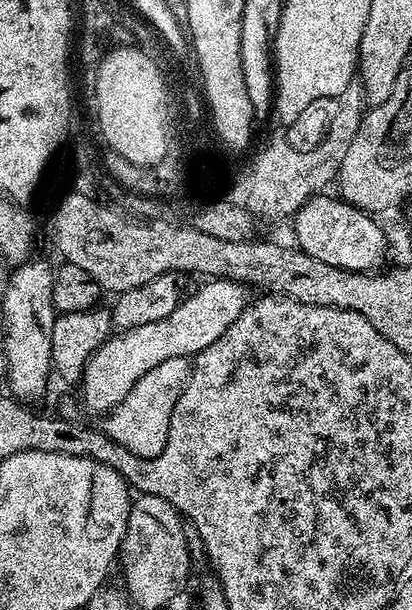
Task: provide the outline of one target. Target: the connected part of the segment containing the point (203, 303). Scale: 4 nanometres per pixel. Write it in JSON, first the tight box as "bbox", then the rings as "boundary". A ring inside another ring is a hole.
{"bbox":[78,278,250,416],"boundary":[[[217,278],[205,281],[205,286],[200,286],[192,295],[185,297],[174,308],[174,312],[167,314],[162,320],[157,322],[147,322],[141,326],[135,326],[123,332],[113,333],[107,337],[103,343],[93,352],[85,364],[84,375],[78,383],[79,401],[86,411],[93,410],[99,416],[107,415],[116,405],[123,400],[126,392],[141,376],[145,375],[150,368],[154,368],[164,358],[186,358],[200,354],[208,348],[214,340],[220,338],[222,332],[226,330],[238,318],[245,306],[250,301],[245,287],[239,282],[234,282],[230,278]]]}

